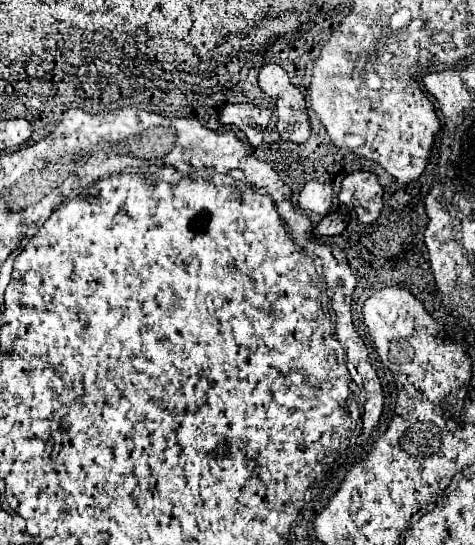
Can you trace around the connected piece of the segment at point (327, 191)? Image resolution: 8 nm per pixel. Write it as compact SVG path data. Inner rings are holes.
M308 182L300 192L300 208L326 216L332 206L332 186L320 182Z

